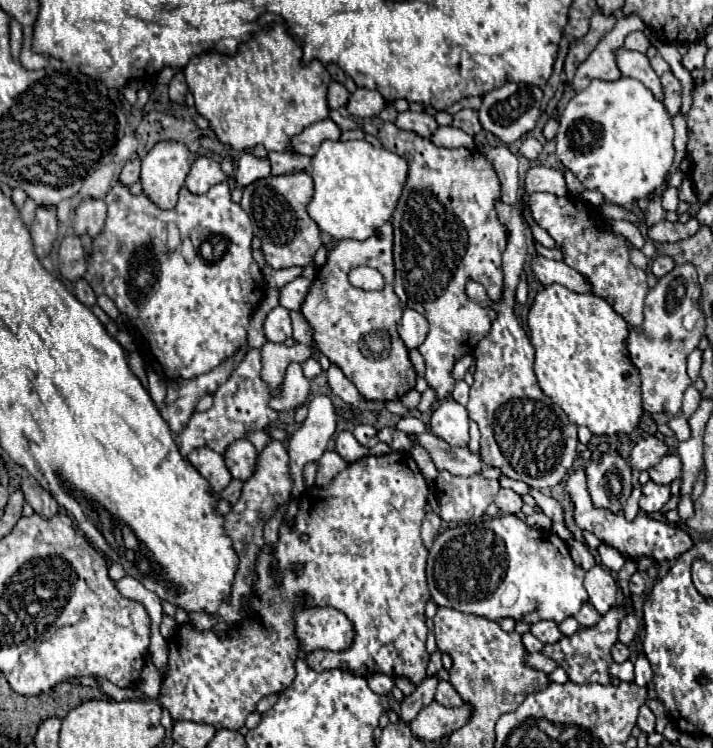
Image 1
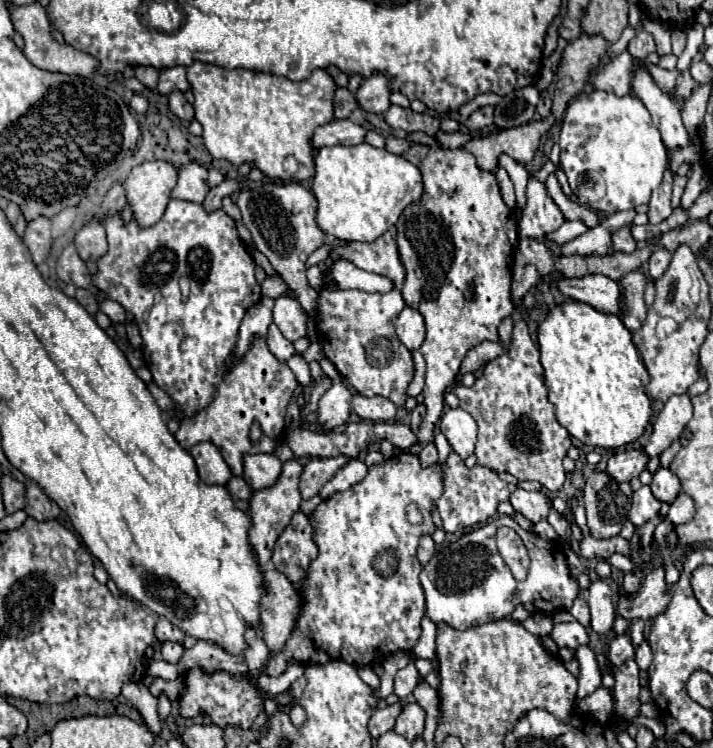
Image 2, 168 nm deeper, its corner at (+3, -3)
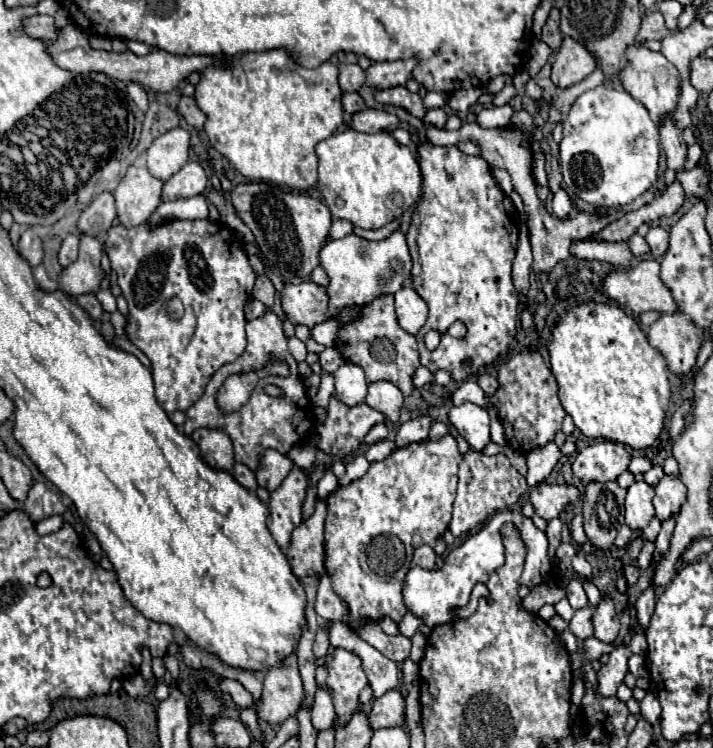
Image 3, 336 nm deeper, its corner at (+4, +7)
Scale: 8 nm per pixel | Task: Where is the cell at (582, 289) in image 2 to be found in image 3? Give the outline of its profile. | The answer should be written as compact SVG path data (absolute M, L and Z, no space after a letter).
M642 260L634 268L610 272L606 276L604 292L606 292L606 296L626 304L632 314L642 314L642 312L648 312L648 310L656 310L660 314L674 314L674 312L678 312L678 306L676 306L676 302L672 298L672 292L660 280L660 264L656 260Z

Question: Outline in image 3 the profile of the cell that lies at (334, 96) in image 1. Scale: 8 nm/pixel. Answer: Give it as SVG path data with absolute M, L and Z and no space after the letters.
M350 92L350 94L344 94L342 96L342 106L344 106L344 112L348 112L350 116L360 112L360 110L366 110L366 104L364 100L360 98L358 92Z

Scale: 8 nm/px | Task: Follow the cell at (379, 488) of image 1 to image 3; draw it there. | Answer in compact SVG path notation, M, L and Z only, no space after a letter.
M452 434L436 442L414 442L370 464L370 470L360 480L330 494L324 566L332 588L350 606L352 626L384 616L400 622L408 612L402 600L402 586L412 554L420 544L436 544L446 532L452 520L460 458L462 454Z

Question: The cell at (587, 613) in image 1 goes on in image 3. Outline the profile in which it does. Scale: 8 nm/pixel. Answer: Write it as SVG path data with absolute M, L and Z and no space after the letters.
M574 578L574 580L570 580L570 582L568 582L566 592L568 592L568 602L570 602L570 606L572 606L572 608L576 608L576 610L578 610L578 608L588 606L586 592L584 592L584 588L582 588L582 584L580 584L580 580L578 580L578 578Z

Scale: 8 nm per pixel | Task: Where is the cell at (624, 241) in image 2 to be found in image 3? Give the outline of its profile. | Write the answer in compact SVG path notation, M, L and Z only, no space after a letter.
M634 234L634 236L628 240L628 246L630 246L630 250L632 250L636 256L642 256L642 254L650 252L648 242L646 242L646 240L644 240L640 234Z

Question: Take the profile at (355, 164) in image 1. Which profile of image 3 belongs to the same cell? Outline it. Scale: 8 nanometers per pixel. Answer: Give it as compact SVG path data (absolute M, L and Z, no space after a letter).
M346 128L342 132L336 132L324 140L318 142L316 154L320 160L318 166L318 190L322 194L324 204L330 208L332 216L350 220L354 226L364 228L364 230L378 230L390 220L402 216L406 210L410 210L422 190L422 174L418 160L414 152L408 146L402 146L394 140L392 134L388 132L376 132L376 134L364 134L356 132L352 128Z

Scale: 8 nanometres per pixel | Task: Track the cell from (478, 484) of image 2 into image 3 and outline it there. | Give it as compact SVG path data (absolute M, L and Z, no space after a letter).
M468 452L460 464L460 482L458 494L454 500L454 512L450 522L450 532L460 538L484 524L492 514L500 510L508 510L520 502L520 498L528 492L528 484L524 476L510 464L504 454L486 456L482 452Z

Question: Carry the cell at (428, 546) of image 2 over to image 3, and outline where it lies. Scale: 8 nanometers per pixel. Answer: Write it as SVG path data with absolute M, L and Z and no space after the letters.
M420 546L420 548L416 548L412 562L424 570L434 570L436 568L436 554L430 546Z

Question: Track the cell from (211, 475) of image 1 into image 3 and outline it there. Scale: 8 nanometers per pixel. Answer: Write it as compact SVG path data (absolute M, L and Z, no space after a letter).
M198 428L192 432L194 442L198 444L202 458L212 468L232 470L234 466L234 452L232 442L222 430L210 430L210 428Z

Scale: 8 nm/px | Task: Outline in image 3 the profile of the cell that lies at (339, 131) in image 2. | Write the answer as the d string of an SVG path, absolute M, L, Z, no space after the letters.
M362 110L356 116L352 116L352 128L358 132L382 132L382 130L394 130L400 126L400 120L384 110Z

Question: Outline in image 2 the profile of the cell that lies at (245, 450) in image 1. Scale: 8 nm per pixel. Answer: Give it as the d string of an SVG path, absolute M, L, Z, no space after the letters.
M253 454L243 460L243 480L253 488L261 490L271 484L281 474L281 460L273 454Z

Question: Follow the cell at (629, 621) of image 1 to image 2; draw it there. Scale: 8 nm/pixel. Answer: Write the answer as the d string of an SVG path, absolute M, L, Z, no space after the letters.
M621 634L621 636L615 636L613 642L609 644L609 662L613 666L619 666L623 664L627 658L633 658L635 656L635 650L631 646L631 638L627 634Z

